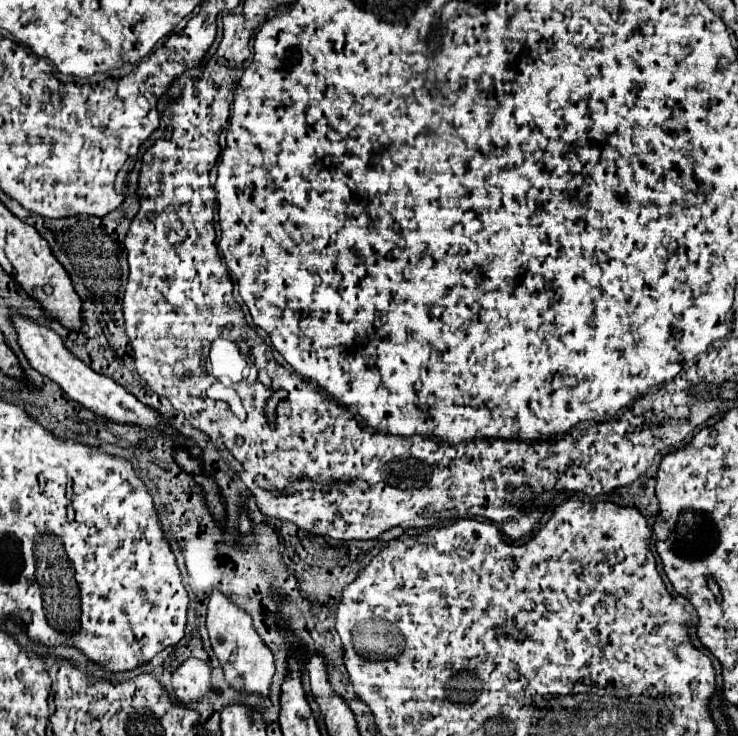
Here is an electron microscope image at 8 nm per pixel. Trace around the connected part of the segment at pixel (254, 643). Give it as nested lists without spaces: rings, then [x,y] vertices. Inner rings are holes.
[[[214,590],[208,602],[206,628],[210,634],[214,654],[220,660],[220,666],[224,668],[226,680],[238,690],[248,690],[248,692],[258,692],[260,696],[268,696],[270,680],[276,670],[274,656],[270,648],[264,644],[264,640],[258,636],[252,624],[252,616],[246,610],[238,608],[226,594]]]

